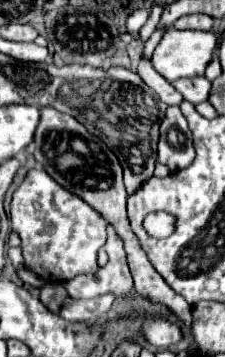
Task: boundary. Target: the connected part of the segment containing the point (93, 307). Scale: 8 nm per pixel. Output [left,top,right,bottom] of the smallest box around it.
[60,293,114,321]

